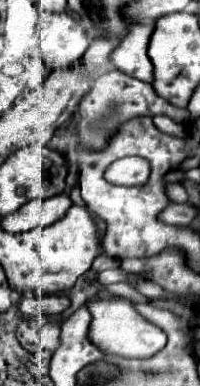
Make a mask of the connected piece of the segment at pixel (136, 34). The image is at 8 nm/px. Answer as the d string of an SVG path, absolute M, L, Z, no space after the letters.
M147 23L133 25L127 37L121 39L119 45L113 49L109 57L111 65L139 81L153 83L153 65L151 59L147 57L147 43L151 33L153 33L153 25Z

